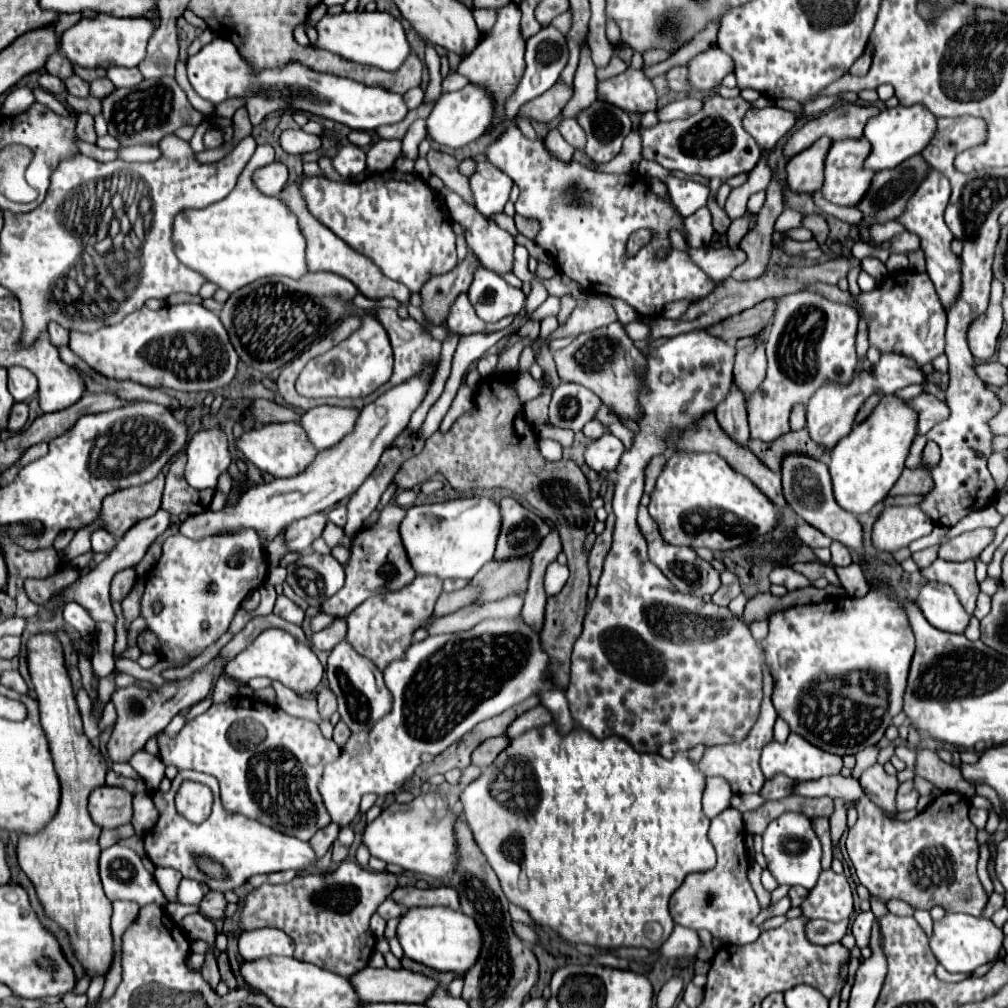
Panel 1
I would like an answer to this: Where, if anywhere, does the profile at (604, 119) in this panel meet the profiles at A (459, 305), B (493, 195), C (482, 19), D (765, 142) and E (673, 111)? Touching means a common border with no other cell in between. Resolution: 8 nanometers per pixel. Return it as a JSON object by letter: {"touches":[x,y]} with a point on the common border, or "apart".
{"A":"apart","B":"apart","C":"apart","D":"apart","E":"apart"}

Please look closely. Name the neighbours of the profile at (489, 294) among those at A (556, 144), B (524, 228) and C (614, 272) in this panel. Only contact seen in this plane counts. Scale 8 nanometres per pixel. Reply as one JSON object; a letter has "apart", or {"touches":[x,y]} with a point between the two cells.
{"A":"apart","B":"apart","C":"apart"}

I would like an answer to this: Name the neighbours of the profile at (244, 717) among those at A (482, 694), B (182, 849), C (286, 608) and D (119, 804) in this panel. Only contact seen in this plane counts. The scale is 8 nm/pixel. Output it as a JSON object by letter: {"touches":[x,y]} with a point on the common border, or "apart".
{"A":{"touches":[320,782]},"B":{"touches":[241,813]},"C":"apart","D":"apart"}

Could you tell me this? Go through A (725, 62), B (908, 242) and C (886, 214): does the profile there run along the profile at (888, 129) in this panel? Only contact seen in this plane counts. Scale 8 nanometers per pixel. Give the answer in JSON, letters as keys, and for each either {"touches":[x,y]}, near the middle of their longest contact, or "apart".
{"A":"apart","B":"apart","C":{"touches":[899,163]}}

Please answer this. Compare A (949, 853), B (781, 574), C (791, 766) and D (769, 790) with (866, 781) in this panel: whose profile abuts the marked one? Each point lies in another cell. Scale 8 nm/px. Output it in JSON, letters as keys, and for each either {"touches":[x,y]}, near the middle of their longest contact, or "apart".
{"A":{"touches":[868,798]},"B":"apart","C":"apart","D":"apart"}

